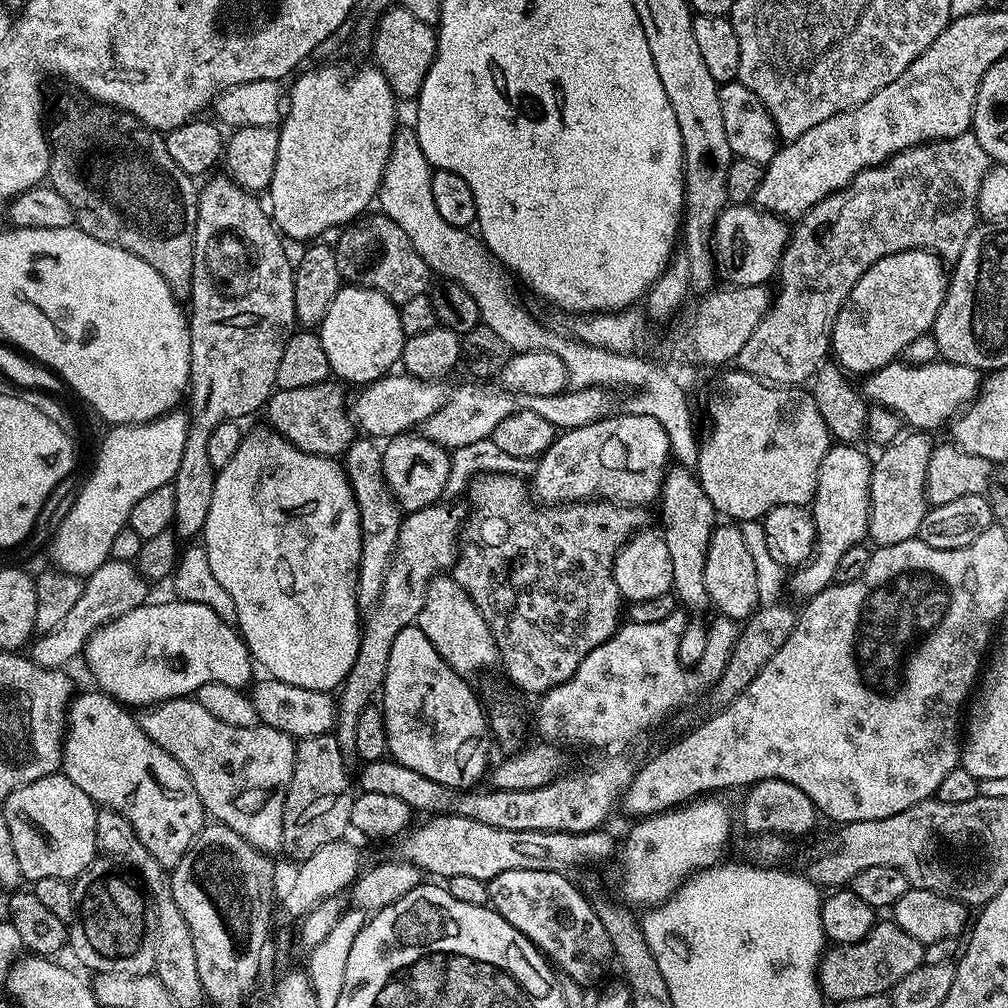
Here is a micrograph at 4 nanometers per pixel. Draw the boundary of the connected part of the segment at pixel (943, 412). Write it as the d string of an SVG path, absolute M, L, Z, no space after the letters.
M937 358L931 364L893 362L863 377L862 396L873 405L886 408L912 430L933 430L951 421L961 410L976 399L982 383L981 369L951 364Z

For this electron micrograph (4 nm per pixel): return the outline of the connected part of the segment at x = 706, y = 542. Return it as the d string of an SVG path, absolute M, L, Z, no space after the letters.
M676 466L669 467L668 471L664 474L664 481L660 486L660 495L658 497L658 505L659 504L661 524L659 527L662 529L666 547L670 550L670 563L674 566L672 592L677 601L679 601L685 609L704 607L707 609L710 601L708 599L708 591L704 585L706 582L706 554L710 546L712 529L717 527L718 524L716 507L712 505L710 498L706 498L706 490L702 490L700 480L696 477L695 471L693 471L691 467L676 468Z

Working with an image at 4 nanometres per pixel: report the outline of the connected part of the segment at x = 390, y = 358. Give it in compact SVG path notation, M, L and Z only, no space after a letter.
M344 286L330 302L330 310L326 310L326 318L318 325L318 335L322 342L322 350L326 350L326 362L332 367L331 375L345 385L363 386L373 384L393 371L392 367L400 364L400 355L404 349L405 334L400 321L400 310L390 298L372 288Z

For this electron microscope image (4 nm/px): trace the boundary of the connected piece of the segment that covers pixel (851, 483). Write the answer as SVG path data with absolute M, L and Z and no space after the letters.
M839 442L833 443L832 447L828 449L826 458L822 458L822 466L818 466L818 482L816 483L816 493L812 499L810 505L810 511L812 514L812 521L816 527L816 549L812 552L812 559L807 564L801 564L799 568L795 569L790 576L790 590L792 586L792 592L796 596L804 596L803 598L811 598L817 596L824 588L829 587L834 581L834 566L838 566L838 562L842 559L842 554L846 554L846 550L850 550L850 546L855 544L865 543L868 534L868 519L870 518L870 478L872 477L873 461L868 460L868 456L864 452L859 452L859 447L851 444L842 444Z

